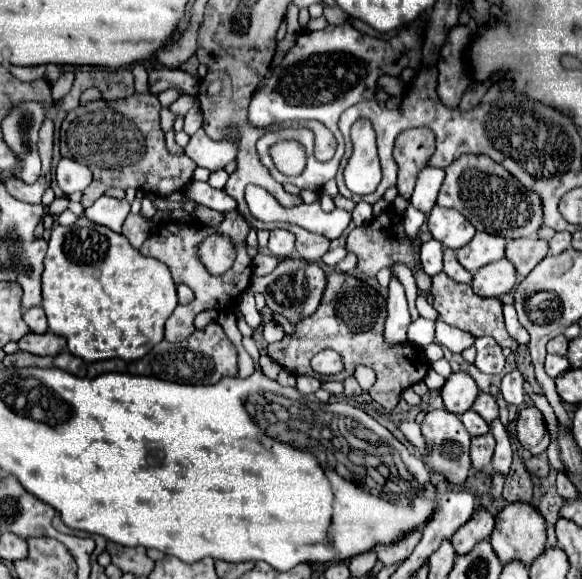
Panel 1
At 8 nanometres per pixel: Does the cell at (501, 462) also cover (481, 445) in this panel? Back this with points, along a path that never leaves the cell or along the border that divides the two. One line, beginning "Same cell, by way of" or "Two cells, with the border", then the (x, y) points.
Two cells, with the border (489, 433), (493, 434), (493, 437), (496, 441), (495, 452), (491, 461), (490, 470)

